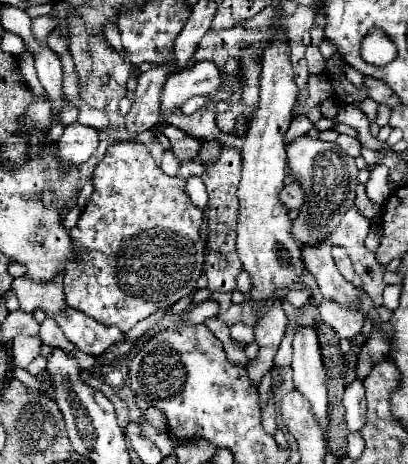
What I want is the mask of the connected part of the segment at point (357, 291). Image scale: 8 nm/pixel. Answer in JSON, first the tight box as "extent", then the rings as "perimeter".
{"extent":[302,244,388,332],"perimeter":[[[322,244],[322,246],[302,246],[302,258],[306,264],[306,270],[316,278],[320,292],[324,298],[332,298],[338,304],[356,304],[360,302],[360,310],[364,314],[372,314],[374,318],[374,326],[382,328],[384,332],[388,330],[388,326],[380,320],[372,300],[368,298],[368,294],[362,288],[352,286],[350,282],[344,280],[344,276],[338,272],[334,258],[330,254],[330,244]]]}

